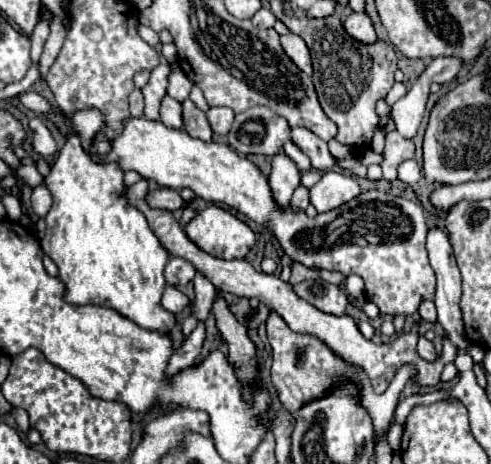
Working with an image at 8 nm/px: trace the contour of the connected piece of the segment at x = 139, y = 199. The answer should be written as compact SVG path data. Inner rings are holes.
M140 178L136 184L132 184L128 188L128 202L136 208L140 208L140 212L144 212L150 228L156 232L156 236L160 238L160 242L164 244L164 248L170 252L170 256L180 256L186 258L188 262L194 264L196 270L204 272L210 282L220 290L220 292L232 292L236 296L242 298L258 298L262 304L266 304L270 310L274 310L276 314L280 314L284 318L284 322L298 334L310 334L318 340L322 340L336 356L340 356L342 360L346 360L348 364L354 364L358 368L362 368L366 372L366 376L372 382L372 388L376 394L382 394L388 384L392 382L392 378L396 376L396 372L402 366L414 366L416 374L414 374L414 382L418 386L438 386L440 384L440 376L445 367L454 361L456 355L456 347L447 338L443 341L443 349L435 362L424 360L418 350L416 350L416 342L418 342L418 334L416 332L406 332L402 336L398 336L394 342L388 344L374 344L372 340L364 338L362 332L358 330L356 322L352 316L334 316L334 314L326 314L322 310L318 310L316 306L312 306L310 302L302 300L296 292L294 286L290 282L280 280L274 274L264 274L264 272L256 272L246 260L224 260L224 258L216 258L210 256L208 252L200 250L188 236L186 232L178 226L176 218L172 216L172 212L168 210L156 210L150 208L146 202L146 192L148 192L148 180Z

